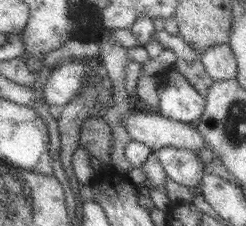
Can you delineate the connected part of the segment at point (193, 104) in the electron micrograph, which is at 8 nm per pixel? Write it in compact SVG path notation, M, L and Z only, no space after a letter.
M170 68L156 78L156 91L160 99L159 111L170 119L192 123L201 119L206 111L207 96L177 69Z

